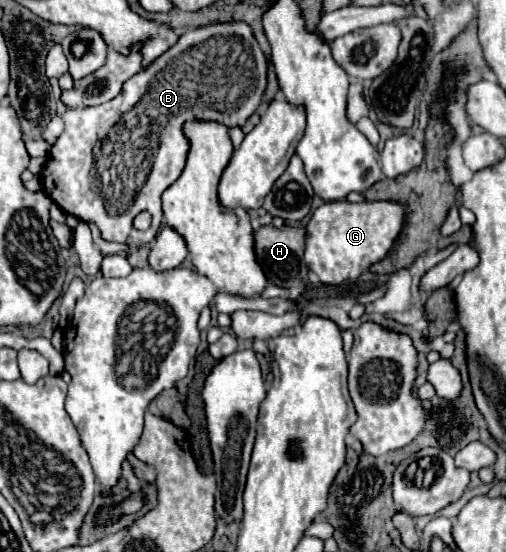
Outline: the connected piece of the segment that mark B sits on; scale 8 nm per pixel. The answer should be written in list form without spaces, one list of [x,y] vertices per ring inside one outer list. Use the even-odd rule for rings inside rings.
[[[214,23],[186,31],[174,47],[156,59],[156,63],[128,79],[116,99],[88,109],[68,109],[62,115],[64,131],[52,145],[40,173],[44,193],[64,213],[86,223],[96,223],[104,241],[136,247],[150,243],[162,223],[160,195],[180,177],[188,155],[188,139],[184,139],[182,133],[184,123],[188,119],[212,119],[228,127],[244,125],[262,101],[266,89],[266,69],[268,59],[246,23]],[[142,211],[152,215],[150,229],[146,231],[138,231],[132,225],[134,217]]]

